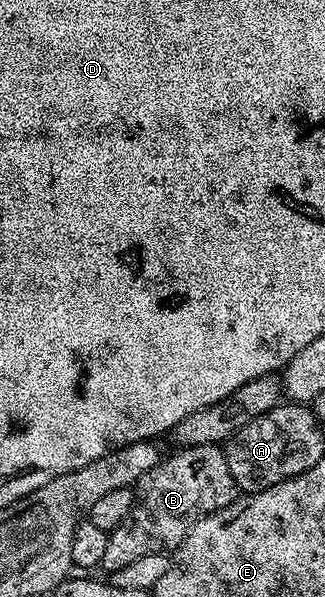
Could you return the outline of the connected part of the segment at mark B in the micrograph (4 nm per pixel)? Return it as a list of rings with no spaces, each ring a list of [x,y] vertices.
[[[222,445],[191,446],[177,450],[174,456],[166,455],[155,470],[147,470],[147,474],[137,480],[127,518],[109,533],[107,554],[103,554],[101,568],[112,574],[149,554],[172,553],[187,538],[197,520],[227,506],[238,495],[235,478],[231,478],[231,470],[227,470]]]

